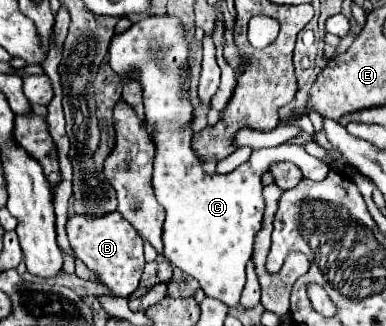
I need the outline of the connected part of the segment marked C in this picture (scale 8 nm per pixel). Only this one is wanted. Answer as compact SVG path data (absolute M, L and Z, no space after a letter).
M153 16L151 20L145 18L131 28L127 28L121 34L115 34L109 44L109 66L121 74L131 68L137 68L139 80L143 82L143 100L145 100L145 118L149 122L149 134L155 140L157 154L155 154L155 170L153 170L153 190L159 200L159 204L165 208L165 224L163 224L163 256L177 268L181 268L185 274L199 280L201 288L207 296L213 296L227 306L235 308L239 304L241 292L246 282L246 266L253 254L253 242L255 234L261 230L263 220L263 184L261 176L269 170L273 162L293 162L302 172L305 178L321 181L327 176L329 166L319 158L309 156L299 144L279 144L273 148L261 148L251 154L251 158L235 168L229 174L215 174L207 176L201 168L199 158L191 150L191 120L193 120L193 108L187 96L189 84L181 88L181 82L177 80L177 72L173 72L173 64L185 64L187 66L187 42L183 40L183 30L177 18L171 16Z

